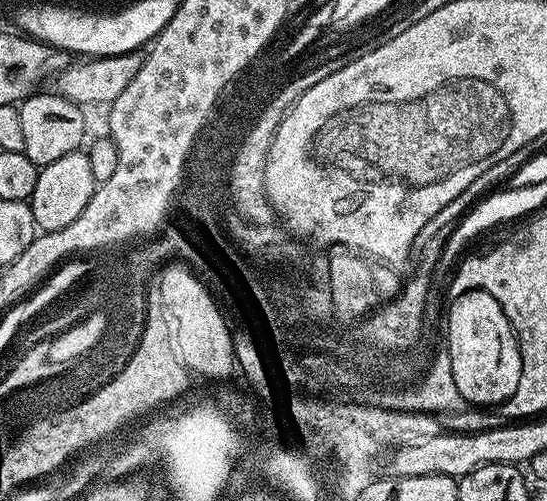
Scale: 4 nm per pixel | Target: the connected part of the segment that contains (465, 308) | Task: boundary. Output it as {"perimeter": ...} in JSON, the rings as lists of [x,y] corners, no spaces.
{"perimeter":[[[472,293],[462,299],[446,299],[446,352],[450,359],[456,389],[462,389],[460,399],[473,408],[494,407],[510,393],[516,401],[516,391],[524,377],[524,347],[512,337],[512,327],[504,309],[484,293]]]}

